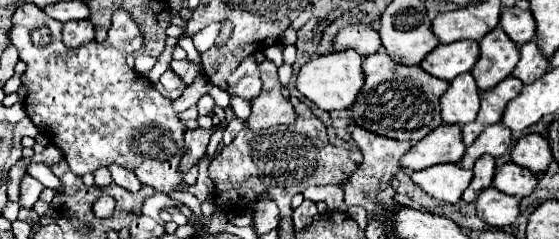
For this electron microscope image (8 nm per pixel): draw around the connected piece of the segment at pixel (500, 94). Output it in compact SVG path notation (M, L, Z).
M508 76L506 80L502 80L492 90L482 92L482 106L480 106L478 118L462 128L462 140L466 146L470 146L476 140L476 136L482 134L482 130L486 126L492 126L492 124L502 120L502 114L504 114L508 102L520 94L522 86L524 84L518 78Z

